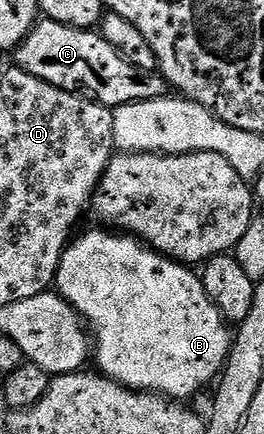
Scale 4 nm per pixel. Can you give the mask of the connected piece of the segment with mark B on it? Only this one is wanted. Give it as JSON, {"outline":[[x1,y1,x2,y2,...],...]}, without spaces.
{"outline":[[100,230,78,234,66,246,57,270,56,294,63,296,87,324,95,344,96,370,100,374,133,391,164,395,174,401,189,401,185,399,199,394,225,370,229,350,233,347,230,324,205,292,202,276,193,272,196,270,176,259,168,259,128,233]]}

